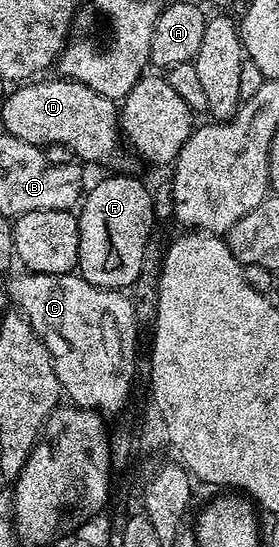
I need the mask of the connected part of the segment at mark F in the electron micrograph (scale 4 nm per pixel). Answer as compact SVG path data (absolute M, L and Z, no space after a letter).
M105 177L93 190L84 194L83 200L80 202L79 210L76 214L77 226L79 227L79 259L77 260L76 272L87 283L91 283L95 287L103 287L104 289L119 289L122 291L128 290L130 286L136 281L136 277L139 275L140 263L143 260L143 249L147 245L147 239L150 232L152 232L155 226L155 214L154 214L154 194L149 194L149 189L141 181L136 181L133 177Z

